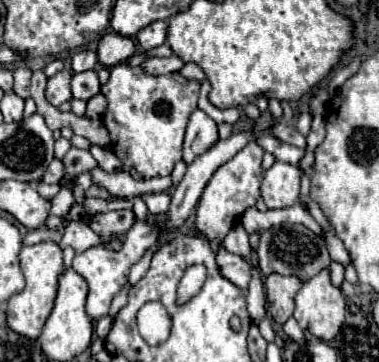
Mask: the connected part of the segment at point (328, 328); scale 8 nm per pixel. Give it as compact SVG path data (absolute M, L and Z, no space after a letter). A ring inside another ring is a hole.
M321 270L303 284L295 298L295 320L323 342L333 342L345 320L343 292L329 280L329 270Z

